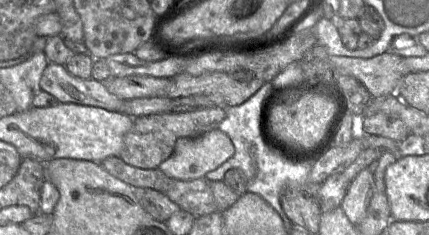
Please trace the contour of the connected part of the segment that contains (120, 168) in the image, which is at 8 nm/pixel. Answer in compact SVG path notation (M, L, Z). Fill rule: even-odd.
M111 156L100 163L107 172L132 187L150 188L166 195L173 178L168 177L159 168L142 169L124 162L117 156Z

